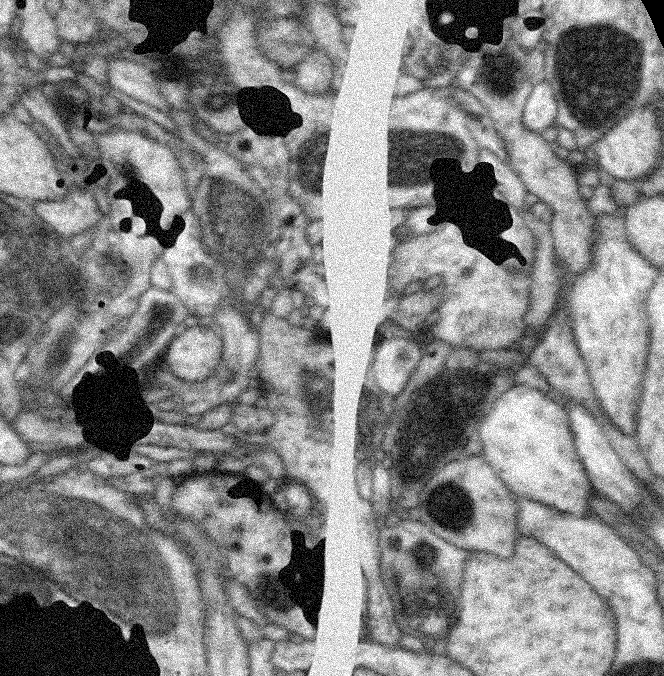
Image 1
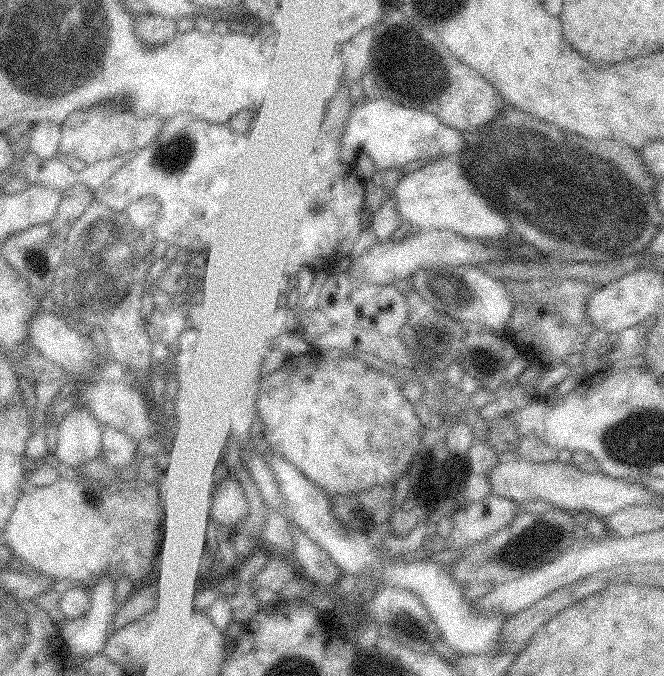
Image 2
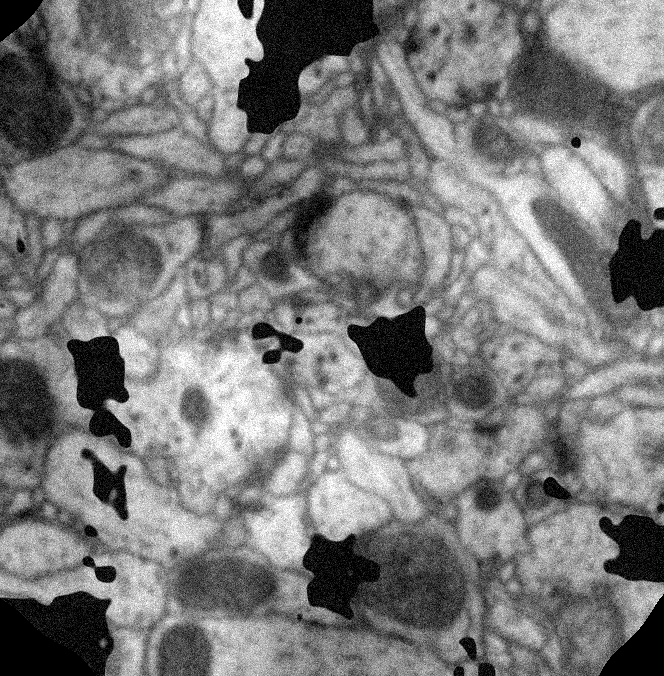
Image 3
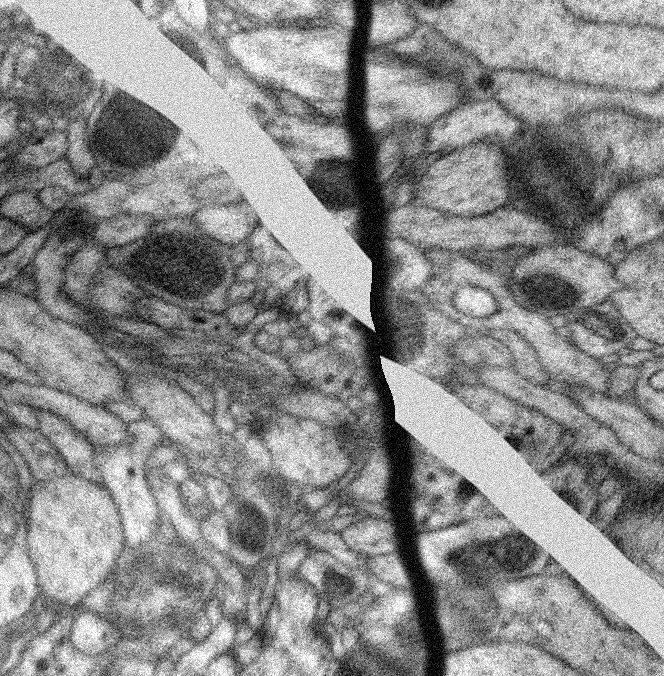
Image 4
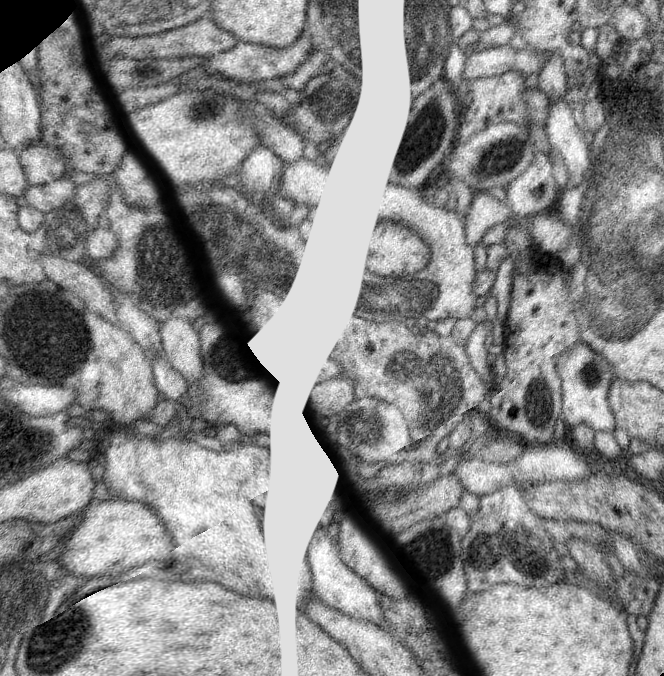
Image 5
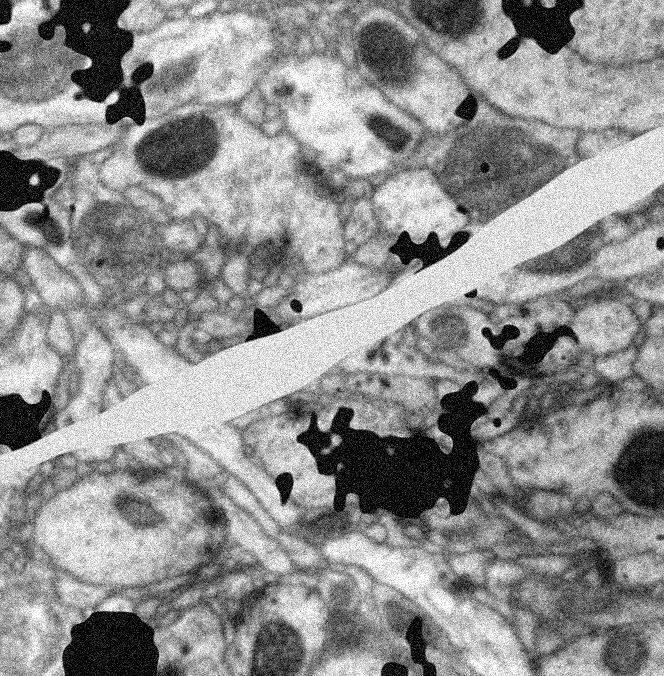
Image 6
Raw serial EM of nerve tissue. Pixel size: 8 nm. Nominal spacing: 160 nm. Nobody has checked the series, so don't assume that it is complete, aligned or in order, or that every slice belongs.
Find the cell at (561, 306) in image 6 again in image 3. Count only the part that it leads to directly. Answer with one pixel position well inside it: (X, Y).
(478, 454)

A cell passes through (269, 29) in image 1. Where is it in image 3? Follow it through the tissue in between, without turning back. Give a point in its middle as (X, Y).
(0, 261)

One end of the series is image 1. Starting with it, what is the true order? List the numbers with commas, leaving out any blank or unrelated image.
1, 5, 4, 3, 2, 6

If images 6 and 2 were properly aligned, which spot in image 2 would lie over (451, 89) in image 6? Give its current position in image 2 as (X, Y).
(462, 84)

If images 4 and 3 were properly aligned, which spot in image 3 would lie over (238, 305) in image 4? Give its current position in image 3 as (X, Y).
(206, 314)

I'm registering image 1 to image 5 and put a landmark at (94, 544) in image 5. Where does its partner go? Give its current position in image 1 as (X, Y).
(662, 197)

